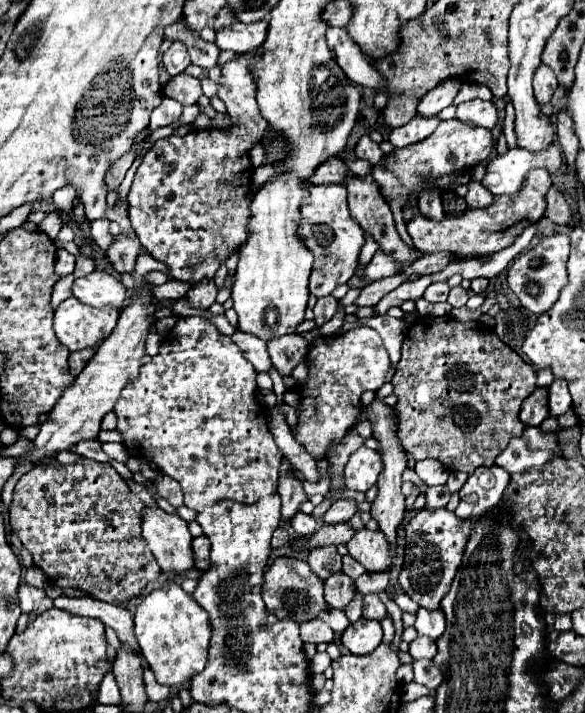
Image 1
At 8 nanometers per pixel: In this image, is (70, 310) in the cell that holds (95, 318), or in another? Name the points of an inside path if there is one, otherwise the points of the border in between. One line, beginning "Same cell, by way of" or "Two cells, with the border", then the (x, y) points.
Same cell, by way of (82, 311)

